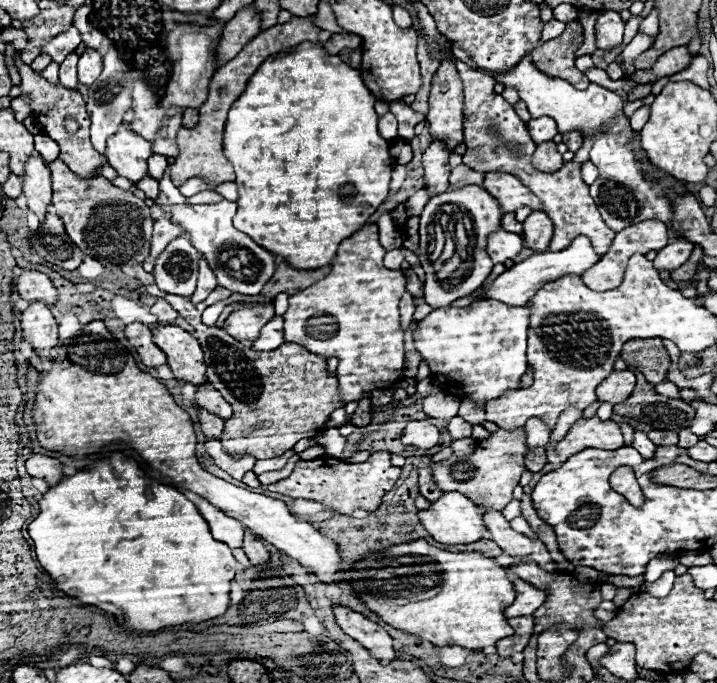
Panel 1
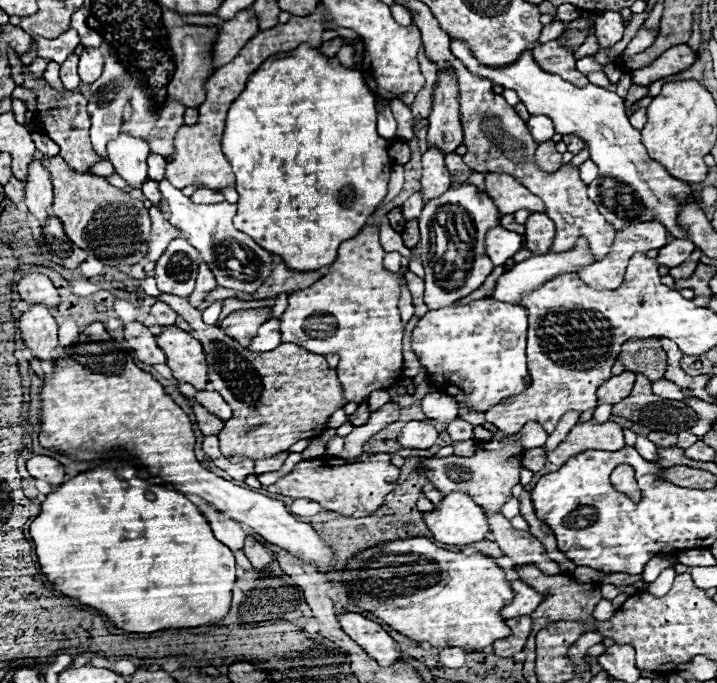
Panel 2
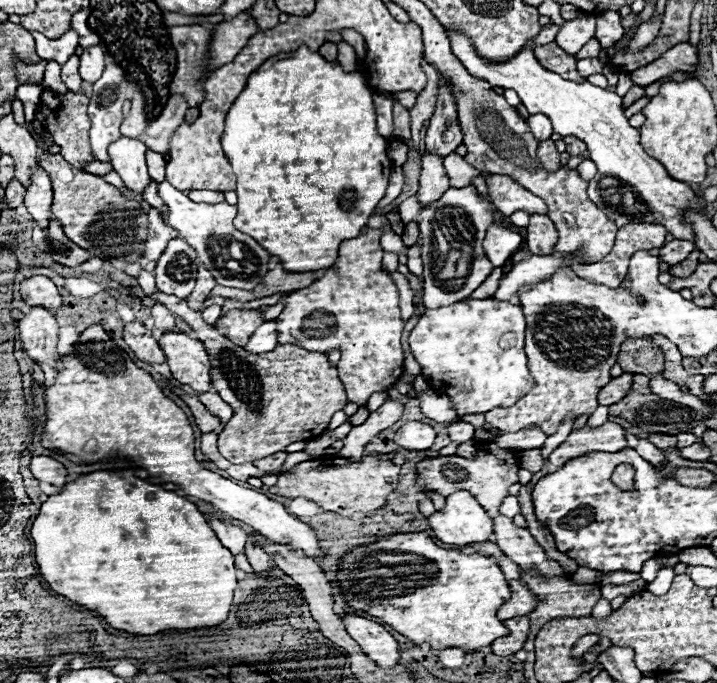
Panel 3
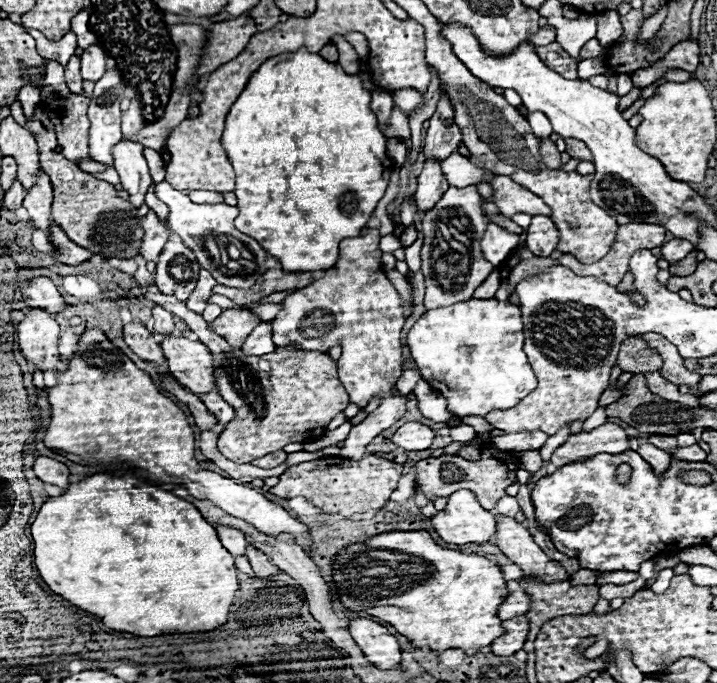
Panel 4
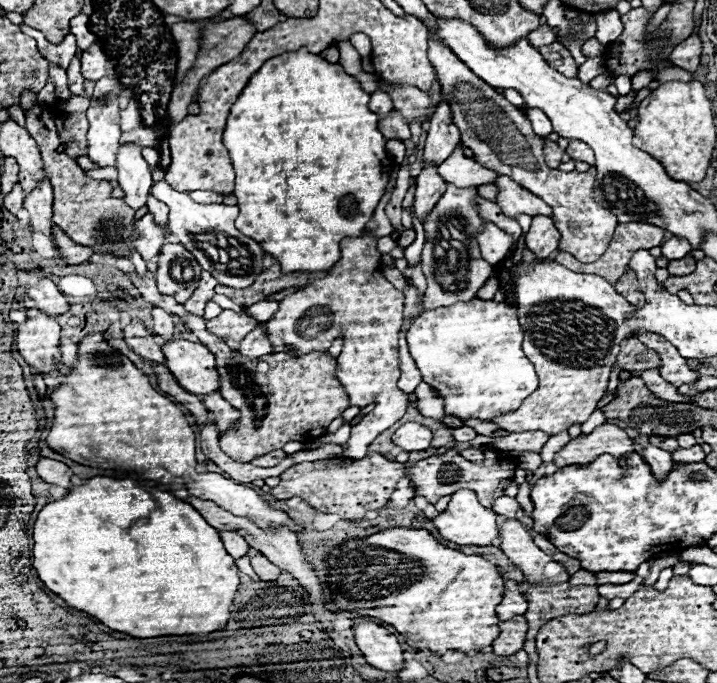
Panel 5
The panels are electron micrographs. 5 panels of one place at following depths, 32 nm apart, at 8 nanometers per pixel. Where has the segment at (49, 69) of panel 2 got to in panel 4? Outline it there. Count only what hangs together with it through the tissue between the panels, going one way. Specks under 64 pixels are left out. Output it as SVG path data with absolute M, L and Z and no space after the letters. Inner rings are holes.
M48 62L44 84L50 84L54 88L56 96L68 96L70 94L70 90L66 88L66 80L64 80L64 68L58 62Z

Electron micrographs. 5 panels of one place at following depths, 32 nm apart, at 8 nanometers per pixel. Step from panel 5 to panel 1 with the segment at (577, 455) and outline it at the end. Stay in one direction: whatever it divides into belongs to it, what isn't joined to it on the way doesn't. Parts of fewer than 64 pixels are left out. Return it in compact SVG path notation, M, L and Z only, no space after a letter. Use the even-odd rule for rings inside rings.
M596 416L588 420L578 420L570 432L560 440L554 448L546 448L548 462L562 464L570 456L582 452L582 448L602 448L602 450L616 450L624 446L622 430L616 422L606 420L600 422Z

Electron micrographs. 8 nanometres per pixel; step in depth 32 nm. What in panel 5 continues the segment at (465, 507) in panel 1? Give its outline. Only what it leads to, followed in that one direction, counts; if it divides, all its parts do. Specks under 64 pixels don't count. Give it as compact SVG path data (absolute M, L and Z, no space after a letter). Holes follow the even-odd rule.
M458 490L434 526L458 546L492 546L498 540L498 514L484 508L472 490Z

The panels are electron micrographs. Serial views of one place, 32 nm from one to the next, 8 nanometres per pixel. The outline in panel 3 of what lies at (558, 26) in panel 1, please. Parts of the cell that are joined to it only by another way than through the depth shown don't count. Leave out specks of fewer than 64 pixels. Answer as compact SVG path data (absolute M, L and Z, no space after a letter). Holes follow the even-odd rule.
M548 24L548 26L544 26L544 28L540 30L540 34L534 38L534 44L536 44L536 46L550 44L550 42L554 42L556 34L558 34L558 26L554 26L554 24Z

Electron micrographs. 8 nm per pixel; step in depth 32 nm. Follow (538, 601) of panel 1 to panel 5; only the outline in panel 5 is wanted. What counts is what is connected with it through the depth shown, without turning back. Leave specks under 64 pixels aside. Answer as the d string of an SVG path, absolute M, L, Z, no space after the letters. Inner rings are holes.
M506 580L506 592L502 596L502 604L498 604L496 612L500 620L512 620L514 616L520 616L528 610L528 602L518 592L518 584L514 580Z

